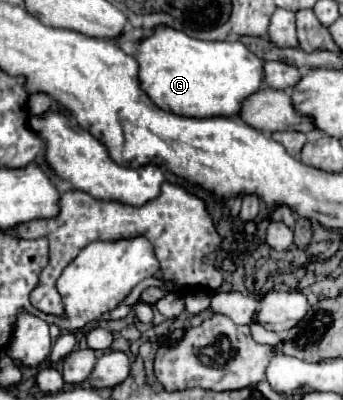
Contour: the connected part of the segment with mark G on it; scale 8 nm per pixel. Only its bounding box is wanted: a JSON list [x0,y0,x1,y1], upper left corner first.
[136,26,264,118]

